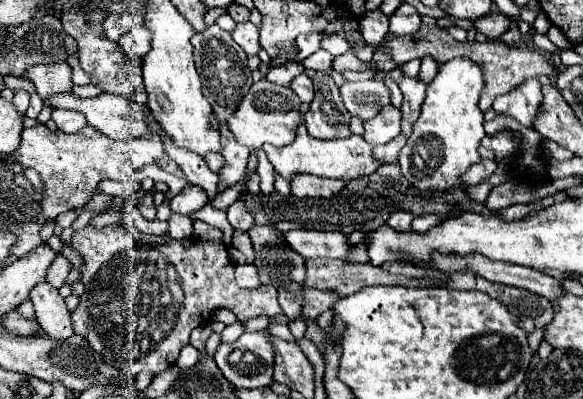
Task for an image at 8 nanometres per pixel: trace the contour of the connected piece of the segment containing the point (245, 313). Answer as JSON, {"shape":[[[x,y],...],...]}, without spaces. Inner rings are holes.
{"shape":[[[85,225],[75,231],[71,237],[73,249],[77,249],[83,259],[83,285],[85,293],[79,299],[77,309],[73,311],[73,331],[89,341],[91,349],[101,353],[103,361],[119,369],[119,377],[137,377],[141,371],[149,371],[159,375],[161,371],[175,365],[179,357],[179,349],[189,343],[189,333],[201,323],[209,321],[217,309],[229,309],[237,315],[239,321],[247,321],[251,317],[267,315],[277,317],[283,313],[277,301],[277,289],[271,285],[261,285],[257,289],[241,289],[235,283],[233,261],[231,259],[207,259],[207,243],[193,239],[177,239],[167,247],[167,251],[159,251],[159,259],[141,259],[137,253],[127,253],[135,245],[131,235],[121,225]]]}

